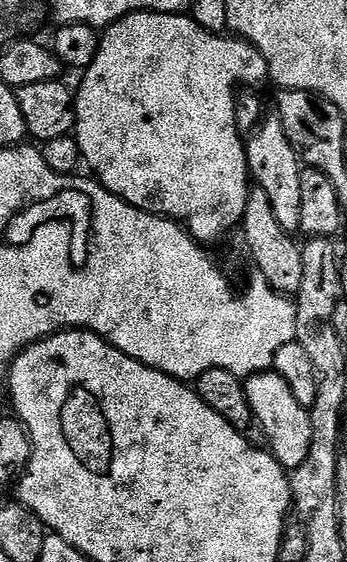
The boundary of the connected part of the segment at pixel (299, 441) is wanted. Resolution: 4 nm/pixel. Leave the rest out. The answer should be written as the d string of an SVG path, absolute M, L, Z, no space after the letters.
M276 370L261 371L258 375L248 376L244 380L247 401L253 410L256 426L261 426L263 434L269 438L268 450L286 469L296 469L307 461L311 449L311 417L309 408L299 405L295 393L291 393L291 385L283 381Z

